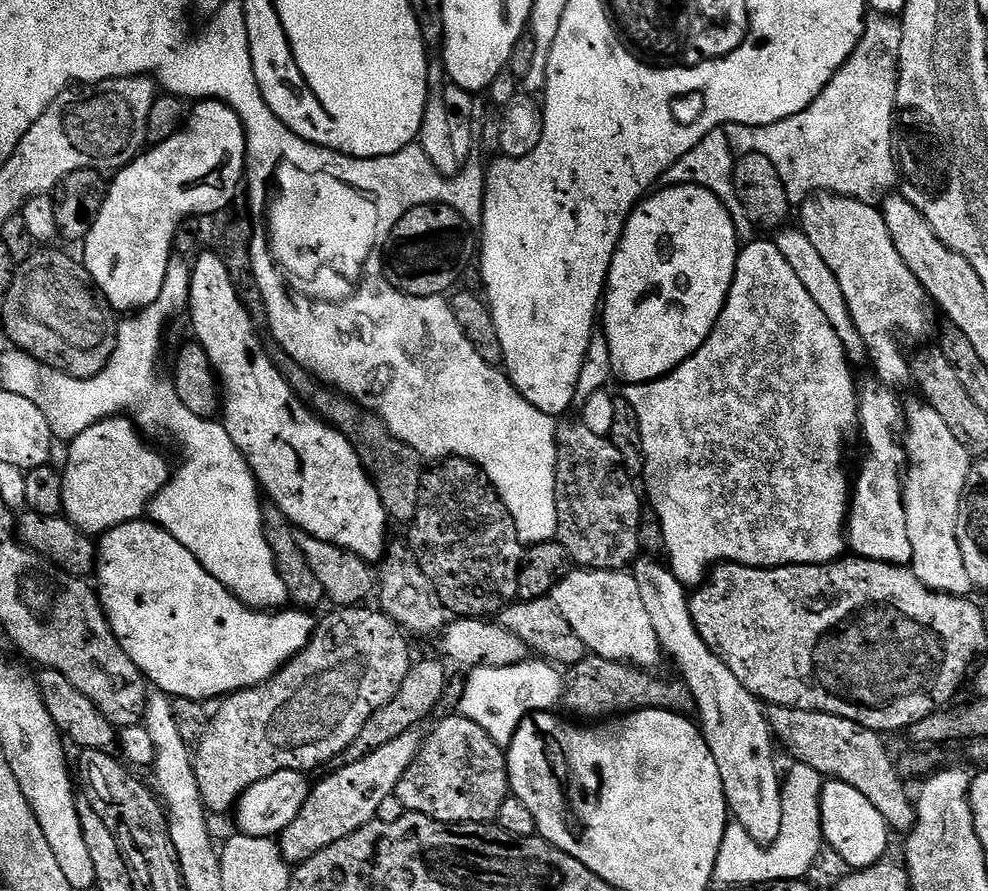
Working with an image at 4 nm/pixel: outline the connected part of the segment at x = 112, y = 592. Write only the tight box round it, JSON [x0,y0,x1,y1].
[94,518,318,702]

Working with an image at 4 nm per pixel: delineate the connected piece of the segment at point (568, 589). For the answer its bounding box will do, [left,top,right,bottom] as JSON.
[550,568,662,670]

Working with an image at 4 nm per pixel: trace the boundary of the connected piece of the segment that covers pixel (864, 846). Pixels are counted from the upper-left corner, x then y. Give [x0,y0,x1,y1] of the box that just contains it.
[820,780,890,869]

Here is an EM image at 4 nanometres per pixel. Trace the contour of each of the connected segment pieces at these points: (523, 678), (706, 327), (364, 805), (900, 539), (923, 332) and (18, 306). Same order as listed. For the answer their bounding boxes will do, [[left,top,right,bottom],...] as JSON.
[[459,658,566,749],[602,184,742,385],[278,730,425,865],[846,388,911,565],[798,191,934,384],[3,250,119,378]]

